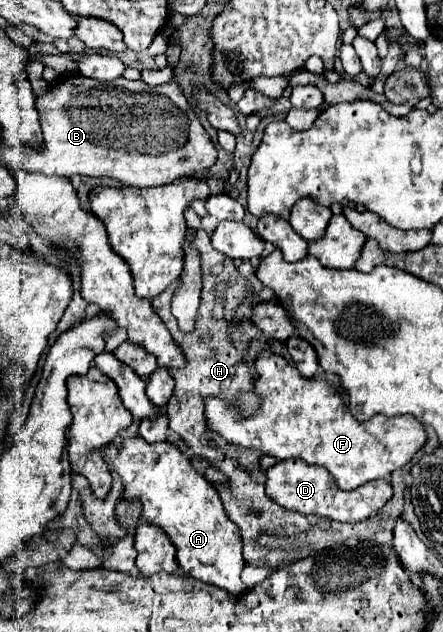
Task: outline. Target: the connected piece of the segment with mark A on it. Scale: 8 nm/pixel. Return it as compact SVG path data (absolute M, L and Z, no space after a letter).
M142 436L126 438L122 442L116 458L110 460L110 464L122 478L124 500L128 500L128 502L138 500L142 504L140 518L152 526L160 526L168 534L168 538L176 546L178 564L190 578L196 578L206 584L214 584L218 588L228 590L230 594L240 594L246 590L246 586L240 580L240 572L244 568L240 528L226 516L216 488L202 474L198 474L192 468L190 458L176 444L170 444L166 440L148 444Z

